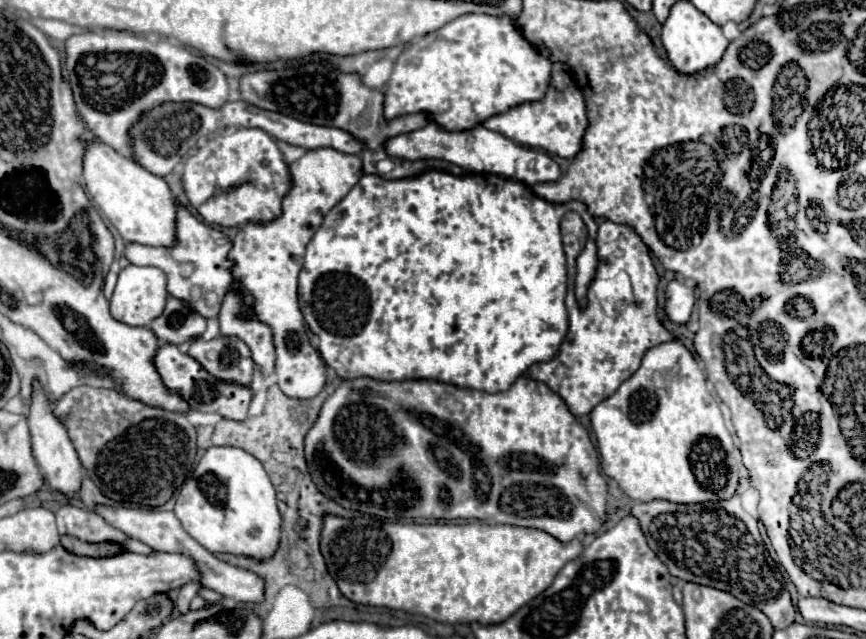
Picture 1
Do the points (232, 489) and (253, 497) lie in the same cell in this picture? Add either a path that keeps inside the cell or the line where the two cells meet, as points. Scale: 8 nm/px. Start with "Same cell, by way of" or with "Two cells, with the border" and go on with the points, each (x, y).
Same cell, by way of (250, 488)

